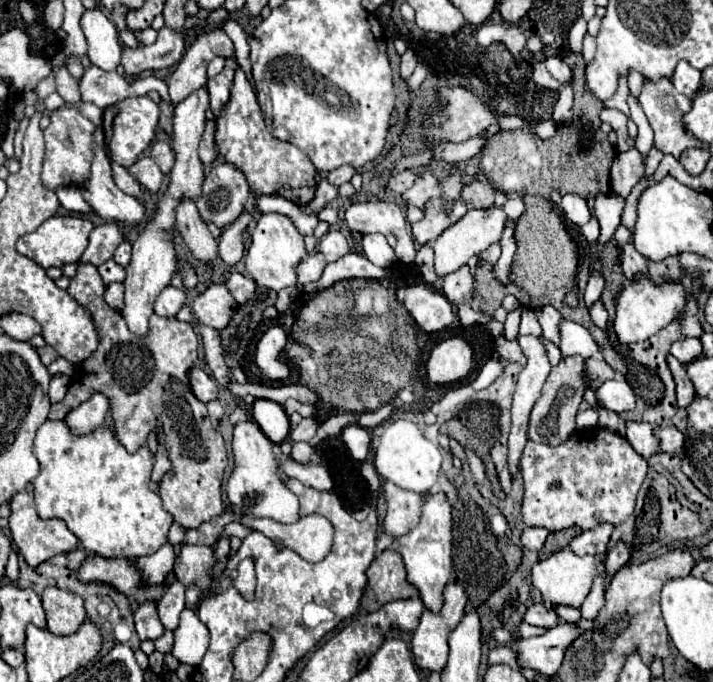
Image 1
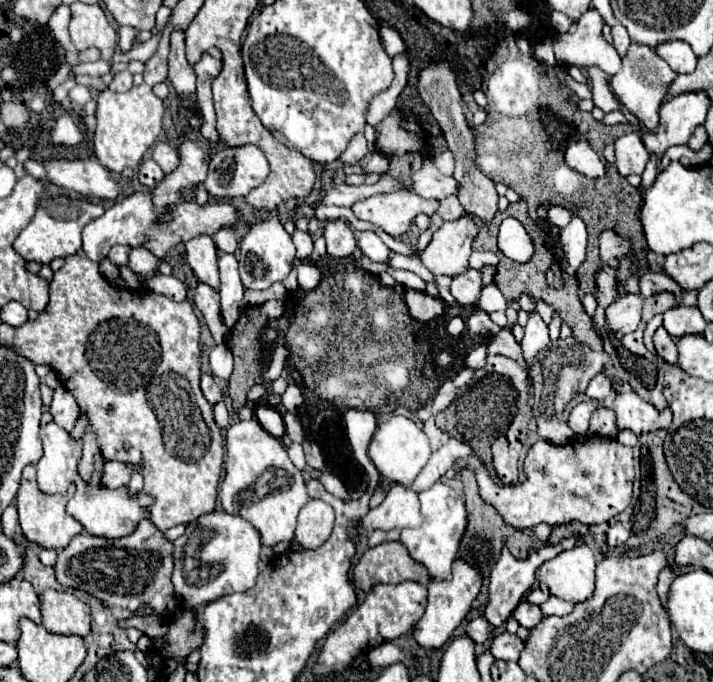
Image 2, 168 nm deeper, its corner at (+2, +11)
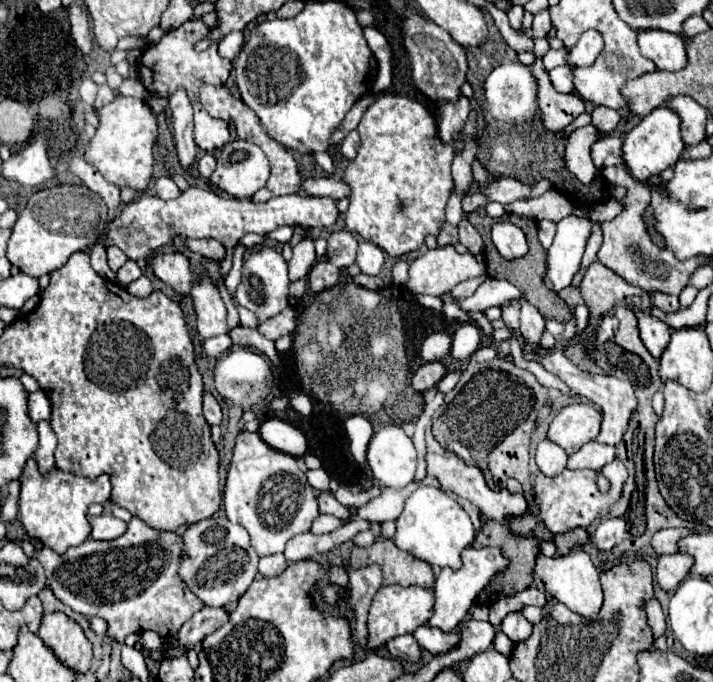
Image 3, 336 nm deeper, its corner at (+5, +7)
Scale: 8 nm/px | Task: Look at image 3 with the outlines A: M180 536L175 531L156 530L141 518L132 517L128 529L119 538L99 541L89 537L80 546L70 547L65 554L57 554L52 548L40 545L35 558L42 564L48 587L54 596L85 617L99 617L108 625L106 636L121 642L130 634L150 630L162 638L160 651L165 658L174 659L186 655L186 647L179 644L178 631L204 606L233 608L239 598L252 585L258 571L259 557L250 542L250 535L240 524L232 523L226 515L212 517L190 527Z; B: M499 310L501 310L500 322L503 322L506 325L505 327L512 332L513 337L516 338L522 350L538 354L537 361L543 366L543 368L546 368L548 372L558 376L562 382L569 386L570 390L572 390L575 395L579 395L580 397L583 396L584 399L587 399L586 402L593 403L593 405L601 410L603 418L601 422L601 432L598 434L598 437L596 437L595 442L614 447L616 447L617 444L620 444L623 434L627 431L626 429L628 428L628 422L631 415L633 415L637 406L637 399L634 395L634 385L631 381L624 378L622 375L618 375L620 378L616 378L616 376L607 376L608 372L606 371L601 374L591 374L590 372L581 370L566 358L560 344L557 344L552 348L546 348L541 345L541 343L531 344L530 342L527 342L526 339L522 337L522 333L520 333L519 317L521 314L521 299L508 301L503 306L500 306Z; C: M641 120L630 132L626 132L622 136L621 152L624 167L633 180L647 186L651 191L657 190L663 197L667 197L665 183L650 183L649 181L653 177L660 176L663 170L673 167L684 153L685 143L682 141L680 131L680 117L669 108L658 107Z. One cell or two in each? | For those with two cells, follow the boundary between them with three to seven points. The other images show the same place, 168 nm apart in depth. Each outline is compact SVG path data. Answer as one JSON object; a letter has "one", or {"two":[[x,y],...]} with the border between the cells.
{"A":{"two":[[183,535],[183,558],[178,566],[178,573],[187,587],[205,605]]},"B":"one","C":"one"}

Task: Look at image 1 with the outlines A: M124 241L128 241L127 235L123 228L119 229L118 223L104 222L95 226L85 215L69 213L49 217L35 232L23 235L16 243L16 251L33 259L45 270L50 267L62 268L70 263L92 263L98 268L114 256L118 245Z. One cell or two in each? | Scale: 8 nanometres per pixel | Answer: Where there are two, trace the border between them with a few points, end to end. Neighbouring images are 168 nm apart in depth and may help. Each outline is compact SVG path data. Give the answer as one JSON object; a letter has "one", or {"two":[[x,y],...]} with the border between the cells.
{"A":{"two":[[95,226],[88,234],[87,244],[80,255],[79,262]]}}

